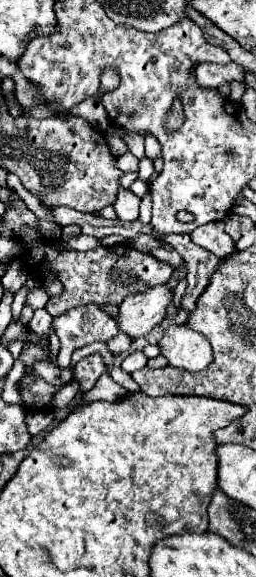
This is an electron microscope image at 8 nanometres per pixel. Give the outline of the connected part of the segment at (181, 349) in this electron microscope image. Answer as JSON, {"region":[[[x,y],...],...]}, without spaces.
{"region":[[[187,324],[169,326],[159,342],[159,348],[171,366],[187,372],[201,372],[213,360],[213,348],[209,340],[191,330]]]}

